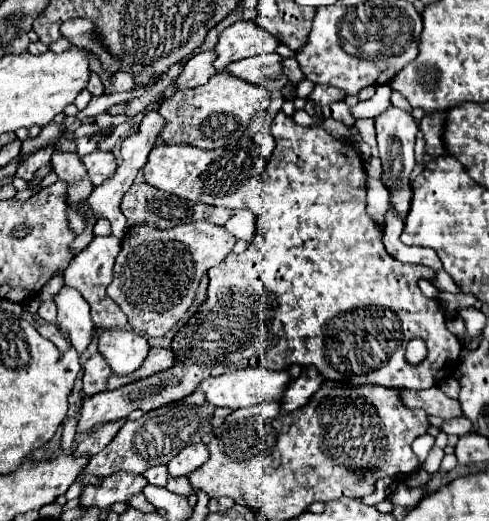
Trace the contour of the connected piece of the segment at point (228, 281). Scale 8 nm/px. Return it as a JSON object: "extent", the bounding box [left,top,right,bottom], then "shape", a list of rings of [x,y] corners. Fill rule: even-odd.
{"extent":[78,111,464,435],"shape":[[[282,111],[272,121],[272,135],[276,139],[276,147],[266,171],[262,173],[264,187],[258,199],[250,205],[256,215],[254,239],[242,255],[230,253],[220,265],[208,269],[208,299],[198,315],[192,317],[172,341],[176,365],[116,391],[102,391],[98,395],[84,397],[78,435],[90,433],[104,423],[126,419],[134,409],[142,409],[146,413],[180,401],[206,377],[222,375],[232,367],[262,365],[272,371],[280,371],[294,363],[302,367],[314,365],[332,381],[346,381],[350,385],[374,383],[416,391],[438,385],[454,373],[464,345],[446,329],[440,305],[424,297],[418,289],[418,281],[434,279],[436,271],[424,265],[396,261],[386,253],[382,245],[382,229],[366,211],[366,171],[354,143],[340,141],[322,127],[300,127]],[[416,337],[426,341],[428,355],[422,363],[412,365],[406,361],[406,343]]]}

